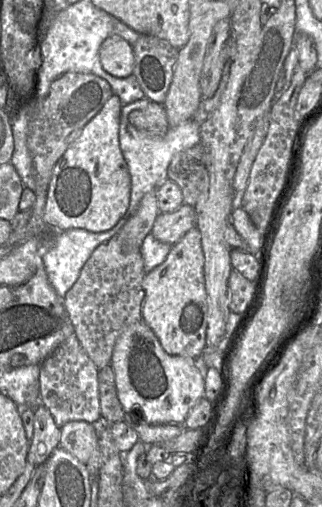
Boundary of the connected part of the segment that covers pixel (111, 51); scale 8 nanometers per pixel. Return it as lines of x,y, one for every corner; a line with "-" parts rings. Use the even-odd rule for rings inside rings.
114,35
108,37
99,49
102,67
117,78
133,75
135,56
132,45
124,38

